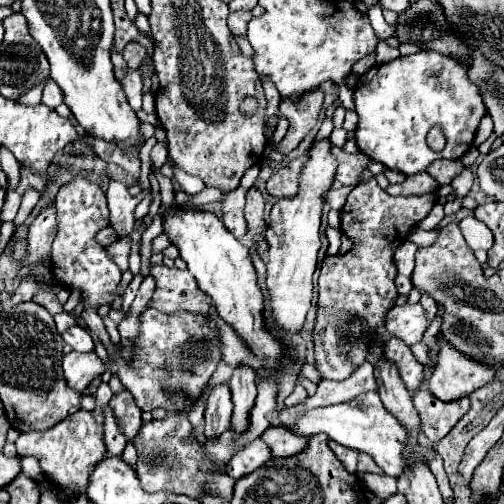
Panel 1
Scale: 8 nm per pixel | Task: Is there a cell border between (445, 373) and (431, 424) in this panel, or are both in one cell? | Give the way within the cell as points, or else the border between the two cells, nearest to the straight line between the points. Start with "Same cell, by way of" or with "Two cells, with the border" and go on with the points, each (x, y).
Two cells, with the border (425, 386), (440, 400), (452, 401), (469, 396)

